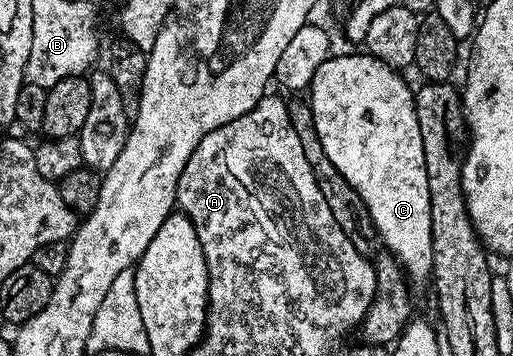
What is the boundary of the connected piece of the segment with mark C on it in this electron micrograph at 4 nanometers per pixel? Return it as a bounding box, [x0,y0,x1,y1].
[310,53,432,284]

